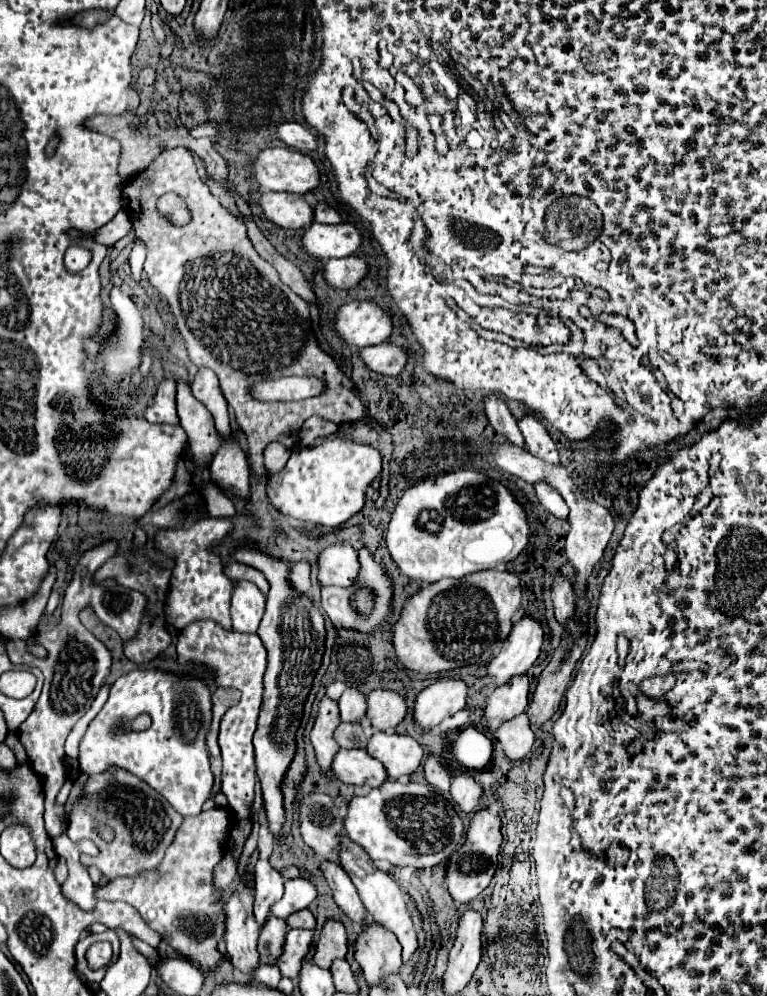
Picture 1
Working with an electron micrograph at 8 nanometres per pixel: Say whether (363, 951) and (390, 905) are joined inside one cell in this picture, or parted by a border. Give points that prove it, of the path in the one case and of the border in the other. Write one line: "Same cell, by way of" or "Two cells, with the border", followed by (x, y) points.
Two cells, with the border (370, 920), (379, 922), (396, 935), (398, 942), (401, 944), (403, 963)

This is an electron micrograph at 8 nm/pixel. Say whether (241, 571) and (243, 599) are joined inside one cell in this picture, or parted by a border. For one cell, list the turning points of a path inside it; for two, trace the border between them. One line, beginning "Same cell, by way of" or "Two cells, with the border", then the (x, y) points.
Two cells, with the border (237, 581), (247, 580), (248, 582), (253, 582), (256, 586), (258, 586), (262, 594), (267, 595)

